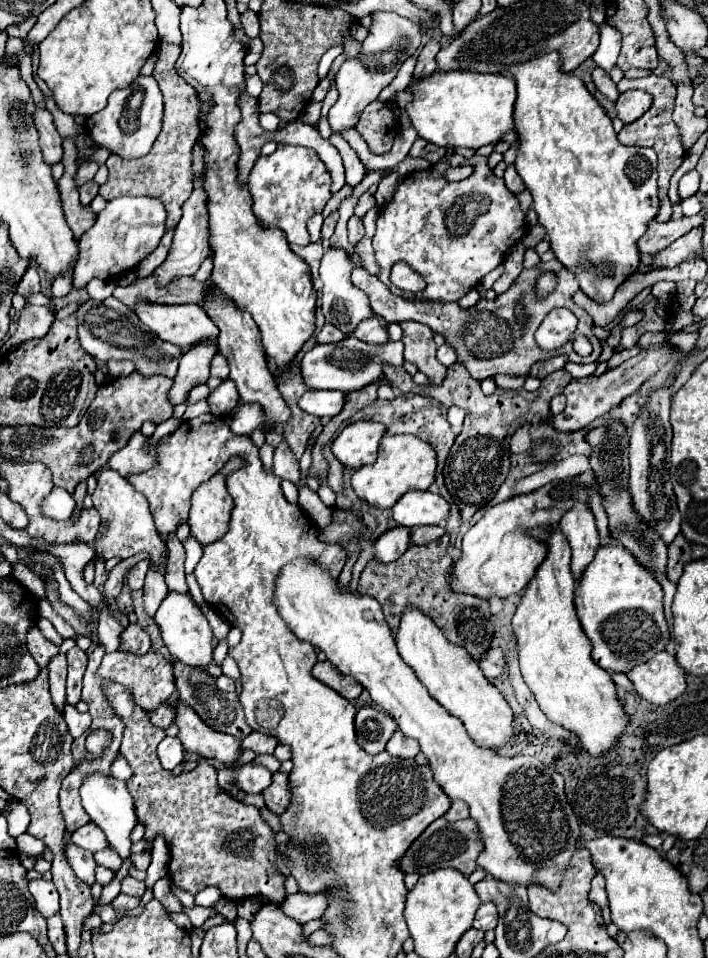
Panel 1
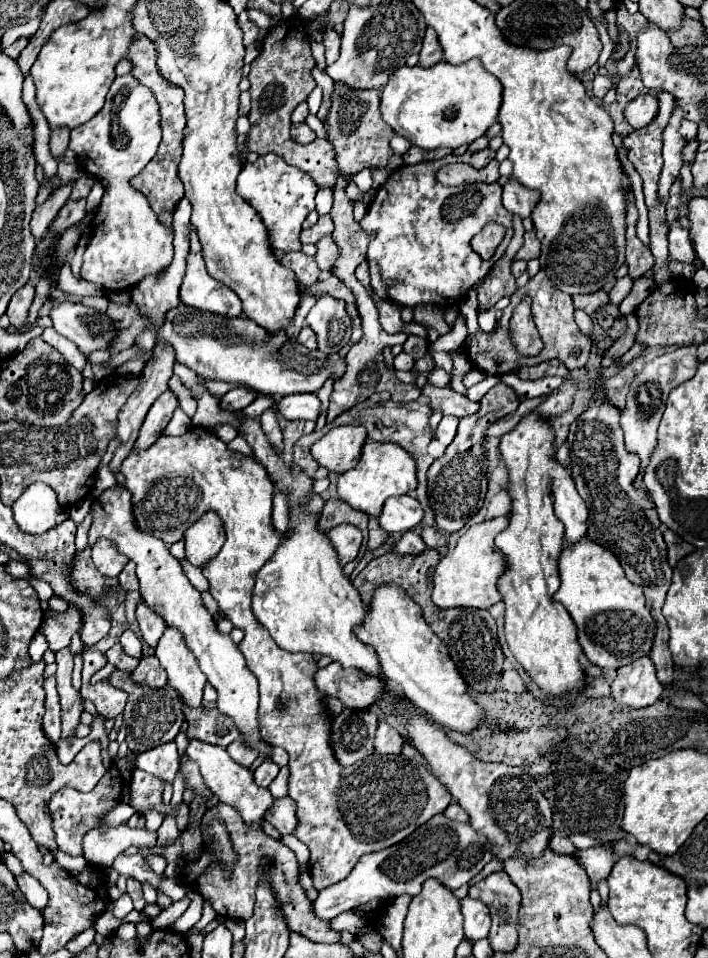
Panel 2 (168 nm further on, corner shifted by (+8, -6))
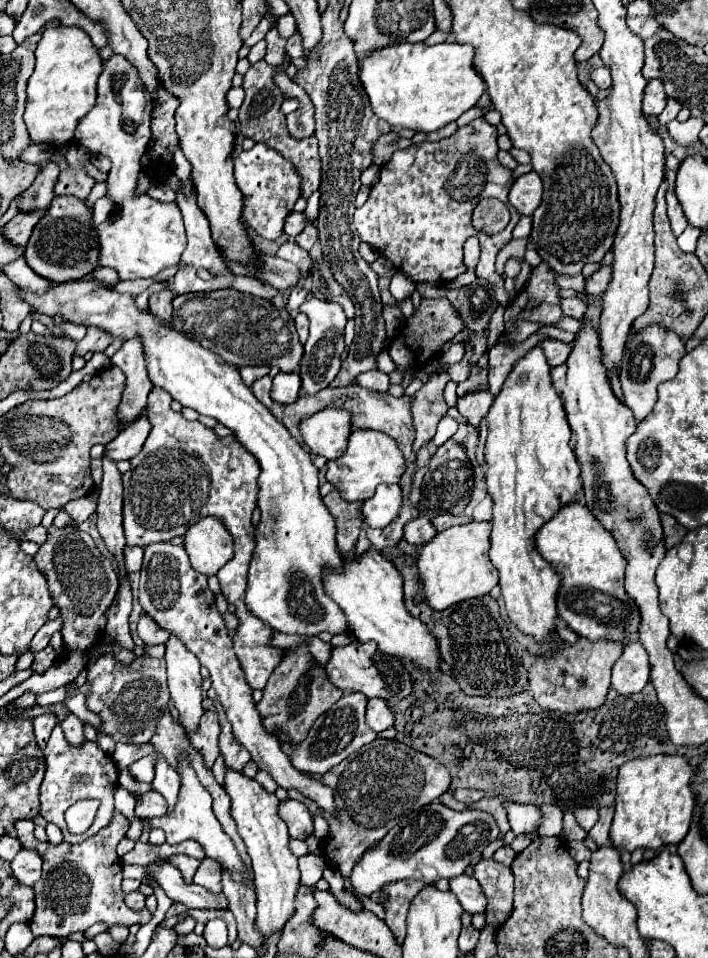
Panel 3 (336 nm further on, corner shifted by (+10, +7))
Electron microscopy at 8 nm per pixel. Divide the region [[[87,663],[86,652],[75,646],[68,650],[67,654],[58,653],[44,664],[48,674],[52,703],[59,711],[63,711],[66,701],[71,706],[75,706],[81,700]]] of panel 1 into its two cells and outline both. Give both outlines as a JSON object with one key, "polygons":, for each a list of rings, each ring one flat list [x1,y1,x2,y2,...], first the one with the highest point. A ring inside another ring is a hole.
{"polygons":[[[75,646,68,650,67,654,67,686,66,700,71,706,75,706,81,700,83,688,83,676,86,671,88,658,86,652]],[[58,653,56,656,44,664,48,674,49,689,52,698,52,703,63,711,66,700,67,686,67,657,66,654]]]}

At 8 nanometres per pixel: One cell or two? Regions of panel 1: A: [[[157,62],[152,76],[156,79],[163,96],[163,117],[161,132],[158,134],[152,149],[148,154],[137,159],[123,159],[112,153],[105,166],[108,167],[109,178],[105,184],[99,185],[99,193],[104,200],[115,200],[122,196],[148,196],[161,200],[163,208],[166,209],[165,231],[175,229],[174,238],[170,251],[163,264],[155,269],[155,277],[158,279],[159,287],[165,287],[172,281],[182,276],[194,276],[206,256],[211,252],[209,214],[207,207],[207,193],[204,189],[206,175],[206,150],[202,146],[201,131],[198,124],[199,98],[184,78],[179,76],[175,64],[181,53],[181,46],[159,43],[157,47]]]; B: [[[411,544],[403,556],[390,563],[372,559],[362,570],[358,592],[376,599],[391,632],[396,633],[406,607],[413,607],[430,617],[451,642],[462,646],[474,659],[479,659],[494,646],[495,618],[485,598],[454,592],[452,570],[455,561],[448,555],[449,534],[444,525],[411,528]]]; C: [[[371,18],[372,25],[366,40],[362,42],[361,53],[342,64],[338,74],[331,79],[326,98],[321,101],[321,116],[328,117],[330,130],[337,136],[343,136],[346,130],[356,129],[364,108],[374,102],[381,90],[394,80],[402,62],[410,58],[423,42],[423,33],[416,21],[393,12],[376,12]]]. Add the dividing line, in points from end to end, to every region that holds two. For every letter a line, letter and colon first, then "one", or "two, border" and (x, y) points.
A: two, border (199, 135), (193, 143), (190, 158), (192, 187), (180, 207), (181, 216), (175, 229)
B: two, border (446, 533), (428, 543), (411, 543)
C: two, border (335, 77), (334, 86), (337, 89), (338, 95), (327, 111), (327, 116)

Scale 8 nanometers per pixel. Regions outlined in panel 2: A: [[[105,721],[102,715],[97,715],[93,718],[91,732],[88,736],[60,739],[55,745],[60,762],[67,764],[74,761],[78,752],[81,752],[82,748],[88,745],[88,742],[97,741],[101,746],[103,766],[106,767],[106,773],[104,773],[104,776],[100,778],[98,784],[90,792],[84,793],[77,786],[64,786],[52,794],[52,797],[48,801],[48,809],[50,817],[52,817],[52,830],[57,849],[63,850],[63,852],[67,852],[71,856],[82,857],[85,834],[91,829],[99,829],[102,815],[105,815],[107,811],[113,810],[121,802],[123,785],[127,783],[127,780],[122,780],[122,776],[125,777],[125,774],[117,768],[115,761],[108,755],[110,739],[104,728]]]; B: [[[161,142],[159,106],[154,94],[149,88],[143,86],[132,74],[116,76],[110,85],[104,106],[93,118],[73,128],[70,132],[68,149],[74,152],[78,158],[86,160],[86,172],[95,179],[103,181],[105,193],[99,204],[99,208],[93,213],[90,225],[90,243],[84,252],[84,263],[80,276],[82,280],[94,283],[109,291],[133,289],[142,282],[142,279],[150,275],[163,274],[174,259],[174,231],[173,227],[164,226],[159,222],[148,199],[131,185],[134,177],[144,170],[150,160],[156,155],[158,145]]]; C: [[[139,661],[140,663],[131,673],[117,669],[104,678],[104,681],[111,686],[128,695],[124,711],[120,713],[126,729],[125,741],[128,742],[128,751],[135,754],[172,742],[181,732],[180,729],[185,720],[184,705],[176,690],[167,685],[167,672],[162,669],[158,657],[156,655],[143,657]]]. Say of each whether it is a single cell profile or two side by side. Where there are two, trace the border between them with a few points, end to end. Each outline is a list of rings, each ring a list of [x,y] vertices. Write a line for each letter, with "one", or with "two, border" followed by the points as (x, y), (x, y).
A: one
B: one
C: two, border (131, 673), (130, 676), (139, 684), (149, 685), (152, 688), (161, 688), (167, 685)

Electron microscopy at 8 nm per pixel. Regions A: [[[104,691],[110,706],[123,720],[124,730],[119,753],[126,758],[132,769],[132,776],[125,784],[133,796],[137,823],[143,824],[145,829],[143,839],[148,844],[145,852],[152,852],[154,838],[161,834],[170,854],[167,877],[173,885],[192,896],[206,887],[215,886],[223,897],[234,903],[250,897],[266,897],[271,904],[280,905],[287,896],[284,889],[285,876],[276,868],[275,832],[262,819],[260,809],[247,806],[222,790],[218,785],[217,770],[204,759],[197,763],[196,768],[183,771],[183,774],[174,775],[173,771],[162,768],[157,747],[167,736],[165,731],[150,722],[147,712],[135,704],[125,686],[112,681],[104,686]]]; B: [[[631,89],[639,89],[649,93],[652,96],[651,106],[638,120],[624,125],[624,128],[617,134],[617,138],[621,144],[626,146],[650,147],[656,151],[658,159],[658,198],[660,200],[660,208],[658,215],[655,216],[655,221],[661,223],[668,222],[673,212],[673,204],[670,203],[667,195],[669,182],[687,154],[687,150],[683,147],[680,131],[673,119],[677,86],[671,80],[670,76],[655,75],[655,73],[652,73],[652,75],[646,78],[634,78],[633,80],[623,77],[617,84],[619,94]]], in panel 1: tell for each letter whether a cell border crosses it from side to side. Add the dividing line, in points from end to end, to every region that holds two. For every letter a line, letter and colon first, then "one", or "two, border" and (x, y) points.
A: one
B: one

